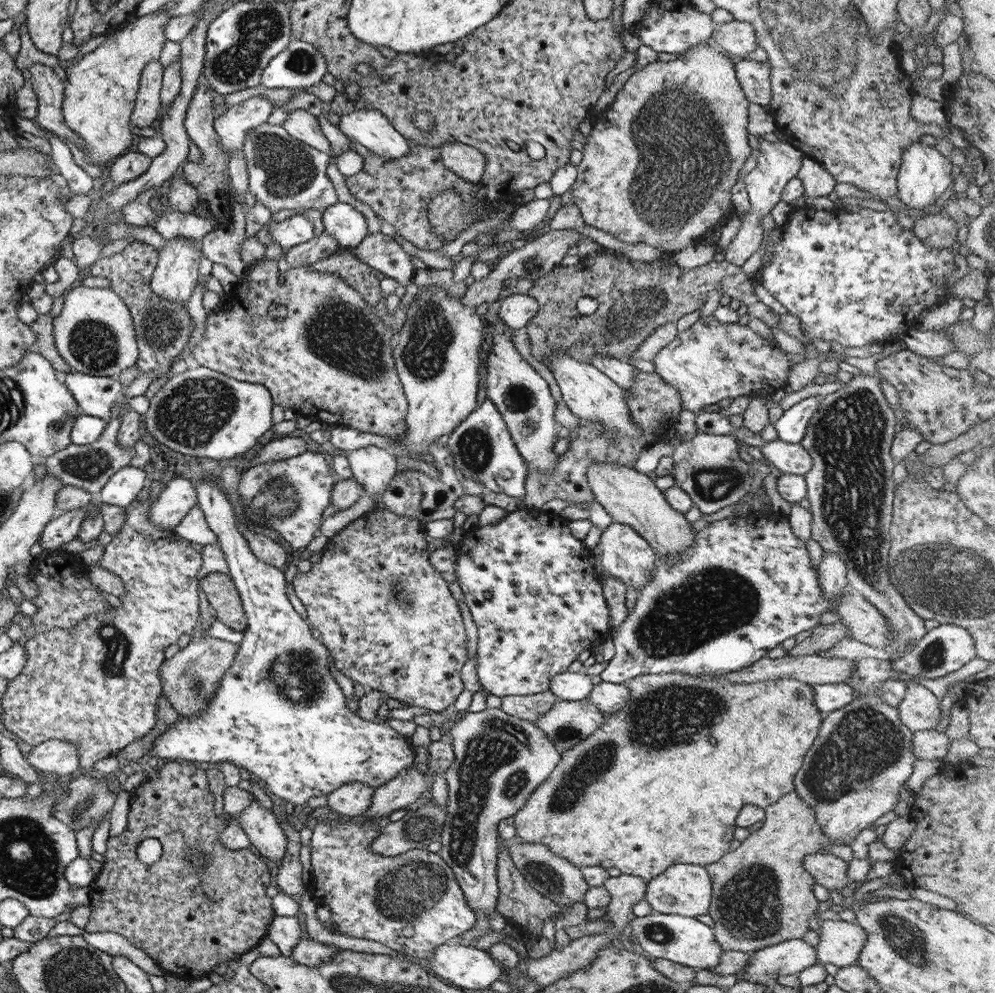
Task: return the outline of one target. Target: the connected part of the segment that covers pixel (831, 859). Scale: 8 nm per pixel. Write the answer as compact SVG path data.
M830 853L808 854L802 862L804 869L810 872L816 883L824 888L840 890L846 886L852 886L852 880L848 878L848 861Z

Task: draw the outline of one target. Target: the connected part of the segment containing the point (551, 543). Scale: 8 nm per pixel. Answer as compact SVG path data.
M531 507L507 513L502 520L495 522L495 524L471 528L465 531L463 536L464 539L456 547L458 558L456 558L454 569L456 569L458 584L464 591L466 603L470 607L470 613L472 613L478 629L476 669L484 692L504 698L504 696L532 696L532 694L548 691L551 678L568 671L568 667L578 659L580 653L602 646L609 638L612 638L610 610L603 596L603 584L599 581L600 571L596 568L596 565L592 564L592 549L584 546L582 540L576 538L570 532L567 519L558 516L558 514L549 514L540 511L539 508Z

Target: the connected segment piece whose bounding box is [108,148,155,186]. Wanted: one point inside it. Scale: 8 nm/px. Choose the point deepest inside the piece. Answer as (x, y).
(132, 164)

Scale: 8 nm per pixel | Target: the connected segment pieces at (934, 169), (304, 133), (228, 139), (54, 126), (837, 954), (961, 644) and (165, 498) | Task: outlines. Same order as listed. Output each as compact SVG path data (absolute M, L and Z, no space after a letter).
M914 142L902 150L900 171L897 177L898 197L905 203L907 208L928 208L930 204L935 204L936 198L942 196L952 184L951 160L928 144Z
M304 110L292 112L282 127L287 134L307 143L315 150L328 155L332 153L328 138L320 130L318 118L312 116L310 112Z
M256 96L232 106L222 116L216 116L213 126L223 153L230 158L232 154L243 152L247 133L265 124L275 106L268 98Z
M42 63L28 66L32 88L38 97L38 116L34 122L58 136L64 137L83 150L83 141L66 126L62 117L64 82L54 73L54 69Z
M840 918L824 920L818 925L816 954L821 963L834 964L838 968L856 965L860 950L866 944L866 929Z
M942 624L938 628L928 630L914 649L892 664L894 669L905 672L908 676L922 680L936 680L960 670L976 656L975 641L968 630L957 625Z
M176 477L165 484L148 509L150 522L160 530L178 526L188 511L198 504L197 490L193 488L192 481Z

